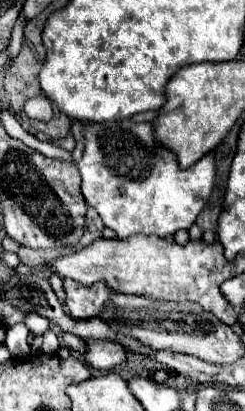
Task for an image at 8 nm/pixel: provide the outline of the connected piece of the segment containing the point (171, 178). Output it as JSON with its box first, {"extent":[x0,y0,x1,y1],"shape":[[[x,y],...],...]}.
{"extent":[76,121,214,239],"shape":[[[108,121],[108,123],[86,123],[86,149],[76,167],[82,177],[82,195],[102,217],[104,225],[110,227],[118,239],[126,239],[134,233],[172,237],[180,229],[190,229],[206,205],[214,187],[214,159],[212,153],[204,155],[190,169],[180,169],[170,151],[162,151],[164,157],[156,157],[156,143],[150,123]]]}

